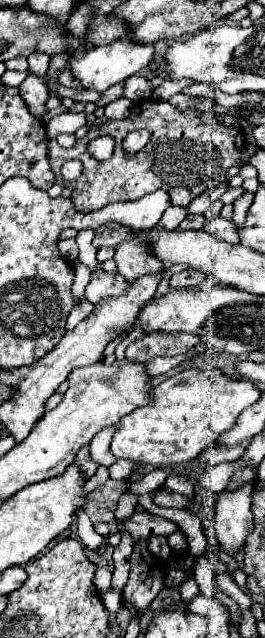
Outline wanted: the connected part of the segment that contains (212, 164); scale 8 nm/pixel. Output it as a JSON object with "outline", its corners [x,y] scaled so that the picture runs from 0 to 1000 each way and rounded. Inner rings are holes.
{"outline":[[[536,157],[506,166],[506,176],[468,188],[415,188],[370,204],[340,204],[317,216],[287,223],[287,232],[242,235],[219,229],[211,219],[189,219],[189,257],[211,273],[211,285],[279,295],[272,317],[302,332],[355,332],[408,317],[445,313],[521,313],[581,298],[626,298],[642,307],[649,323],[709,323],[747,304],[792,298],[808,292],[860,285],[860,266],[906,257],[906,241],[928,229],[921,207],[853,197],[838,191],[777,194],[755,188],[740,169],[702,169],[694,176],[634,160],[589,157]],[[551,201],[566,207],[566,223],[551,226],[551,241],[513,241],[506,248],[475,248],[460,235],[460,216],[513,204]],[[370,213],[430,216],[430,241],[415,251],[362,251],[332,238],[332,223]],[[249,251],[302,251],[317,266],[309,276],[279,285],[234,279],[226,263]]]}

